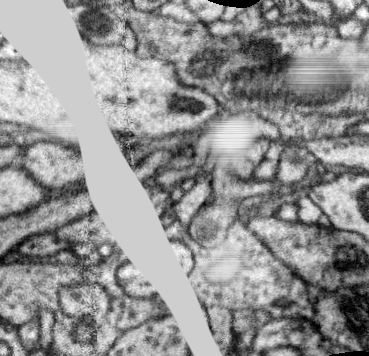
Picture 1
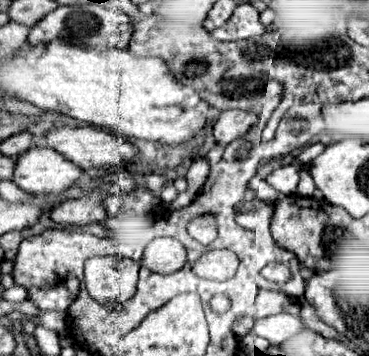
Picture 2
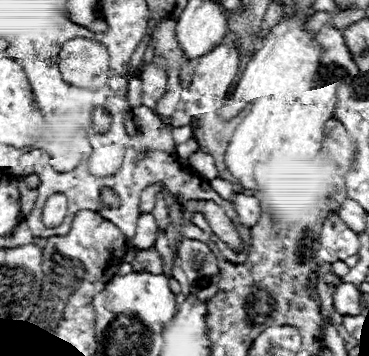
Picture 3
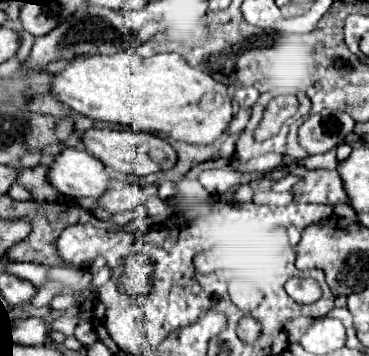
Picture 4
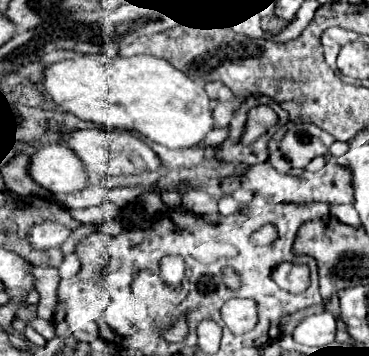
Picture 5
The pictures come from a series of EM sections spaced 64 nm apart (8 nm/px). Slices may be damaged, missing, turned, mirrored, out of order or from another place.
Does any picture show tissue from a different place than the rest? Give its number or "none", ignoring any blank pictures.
none

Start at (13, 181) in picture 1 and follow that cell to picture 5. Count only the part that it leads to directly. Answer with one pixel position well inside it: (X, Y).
(57, 168)

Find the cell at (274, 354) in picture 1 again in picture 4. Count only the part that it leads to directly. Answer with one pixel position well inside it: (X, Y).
(326, 335)

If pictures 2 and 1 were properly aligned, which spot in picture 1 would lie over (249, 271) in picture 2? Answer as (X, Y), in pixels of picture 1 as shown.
(256, 272)

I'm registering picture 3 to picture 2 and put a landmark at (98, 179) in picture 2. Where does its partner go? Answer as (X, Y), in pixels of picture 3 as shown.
(185, 71)

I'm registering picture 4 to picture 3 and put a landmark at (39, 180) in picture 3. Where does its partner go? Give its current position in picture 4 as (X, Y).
(276, 313)

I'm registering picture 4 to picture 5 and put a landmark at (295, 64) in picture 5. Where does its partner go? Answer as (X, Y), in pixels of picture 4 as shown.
(316, 52)

